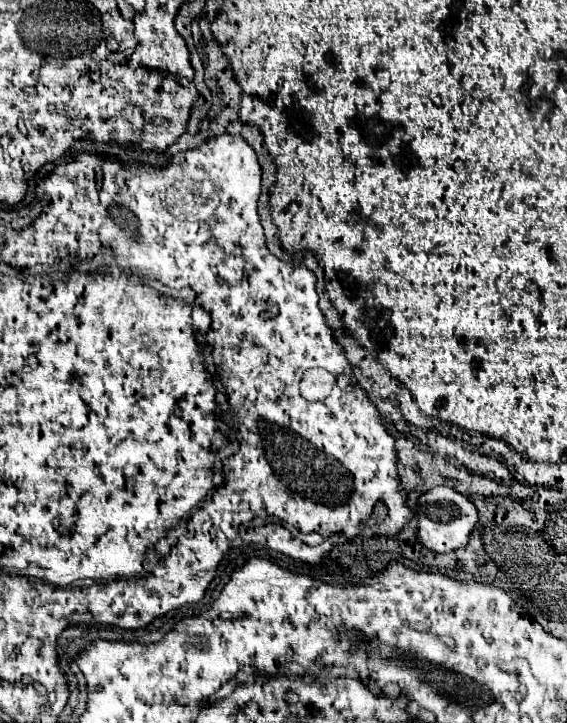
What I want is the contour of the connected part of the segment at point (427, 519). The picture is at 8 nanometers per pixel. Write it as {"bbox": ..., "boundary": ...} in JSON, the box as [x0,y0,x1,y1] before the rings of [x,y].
{"bbox":[416,487,478,553],"boundary":[[[434,487],[418,497],[416,503],[416,519],[418,519],[418,531],[416,531],[416,541],[436,553],[450,553],[454,549],[460,549],[466,545],[470,531],[474,529],[478,521],[476,507],[458,491],[450,487]]]}

